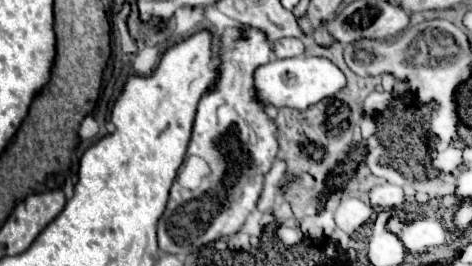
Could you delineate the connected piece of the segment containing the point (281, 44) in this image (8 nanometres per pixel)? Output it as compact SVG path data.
M282 38L274 42L276 58L292 58L304 54L304 42L300 38Z

